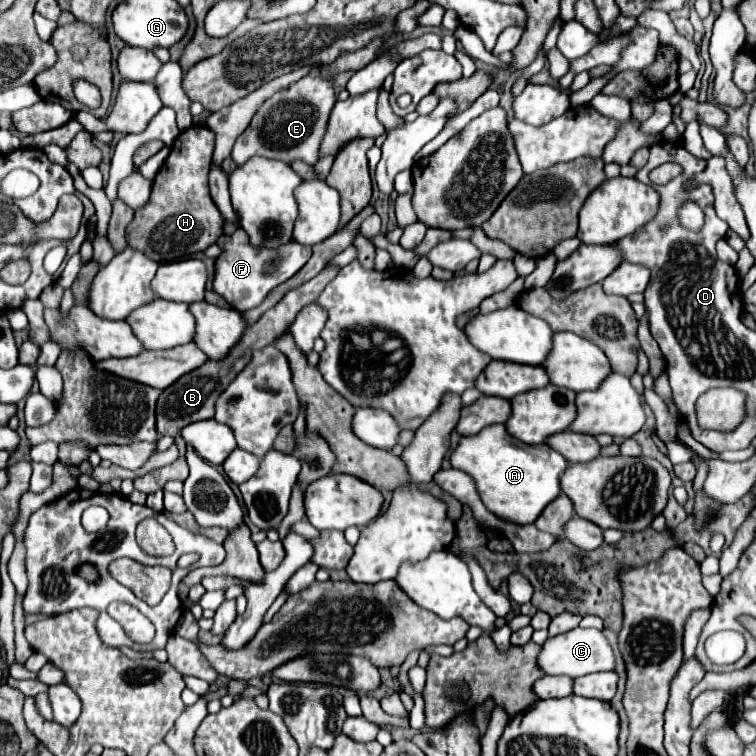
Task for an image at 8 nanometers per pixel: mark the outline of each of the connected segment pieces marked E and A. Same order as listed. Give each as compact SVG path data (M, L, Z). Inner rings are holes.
M316 66L298 82L270 96L258 108L248 128L236 138L236 144L232 148L234 164L242 166L254 156L274 158L286 164L292 164L294 160L302 160L310 166L316 164L320 158L320 144L328 128L330 110L336 104L334 78L336 74L322 74L320 66Z
M494 424L476 434L474 438L460 438L460 444L450 456L454 468L468 472L484 504L500 518L516 520L520 524L534 522L542 510L562 494L560 476L568 462L548 444L524 444L506 432L504 424Z

